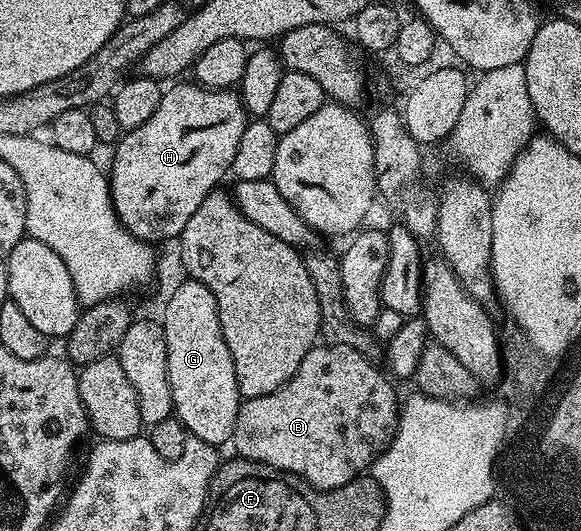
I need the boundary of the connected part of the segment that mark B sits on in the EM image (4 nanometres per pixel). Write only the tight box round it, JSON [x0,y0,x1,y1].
[231,344,401,490]

